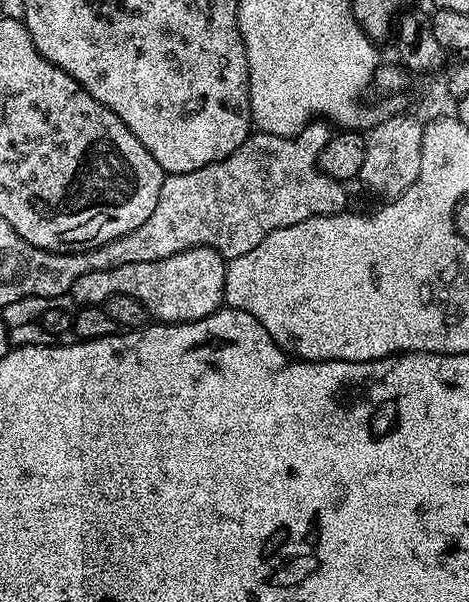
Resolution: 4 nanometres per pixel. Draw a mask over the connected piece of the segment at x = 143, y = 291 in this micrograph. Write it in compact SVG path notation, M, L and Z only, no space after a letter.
M188 248L179 254L171 254L171 258L159 258L159 262L131 262L131 266L115 266L111 270L95 270L91 274L83 274L83 278L75 282L71 295L81 306L103 306L112 296L135 298L154 321L163 324L186 324L192 320L207 318L222 307L225 298L226 267L225 257L220 256L213 248Z

